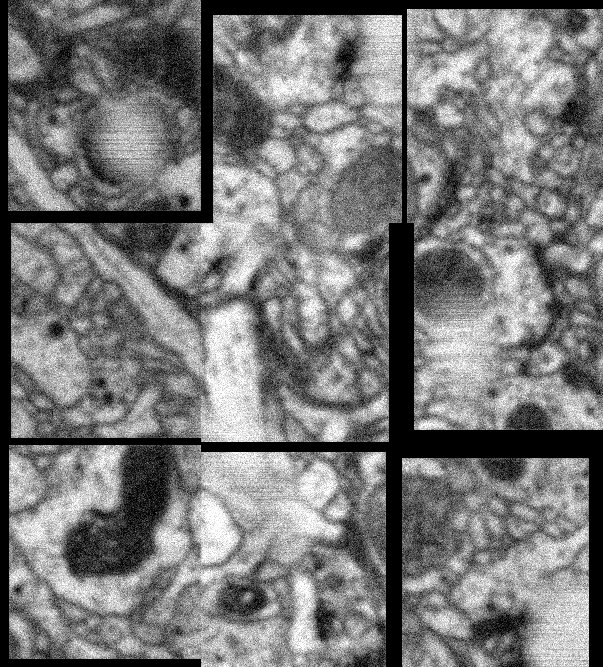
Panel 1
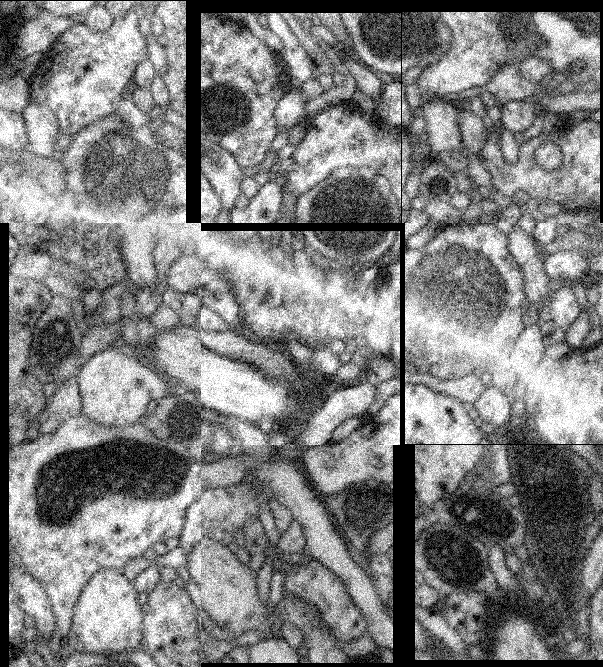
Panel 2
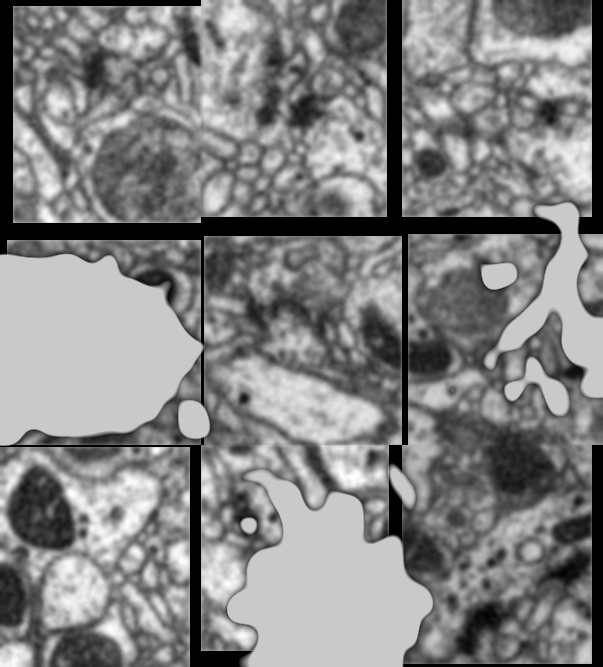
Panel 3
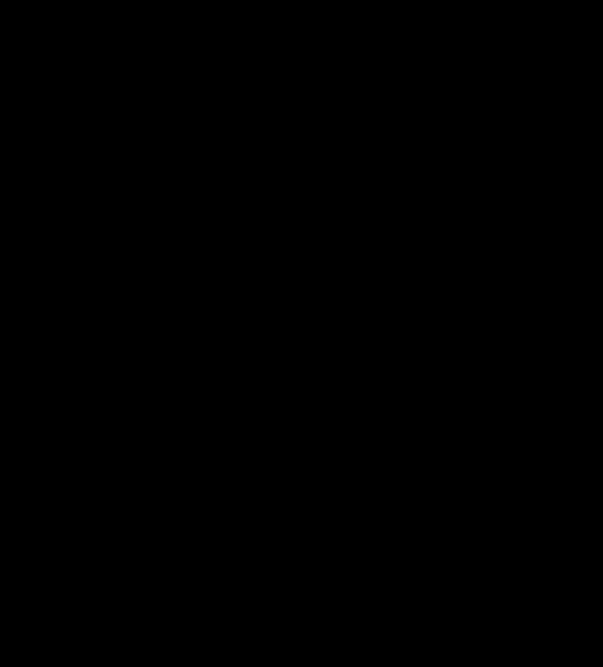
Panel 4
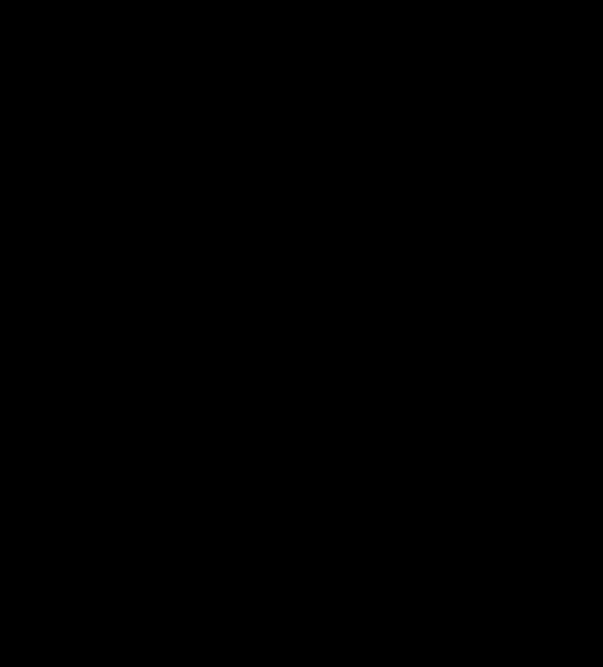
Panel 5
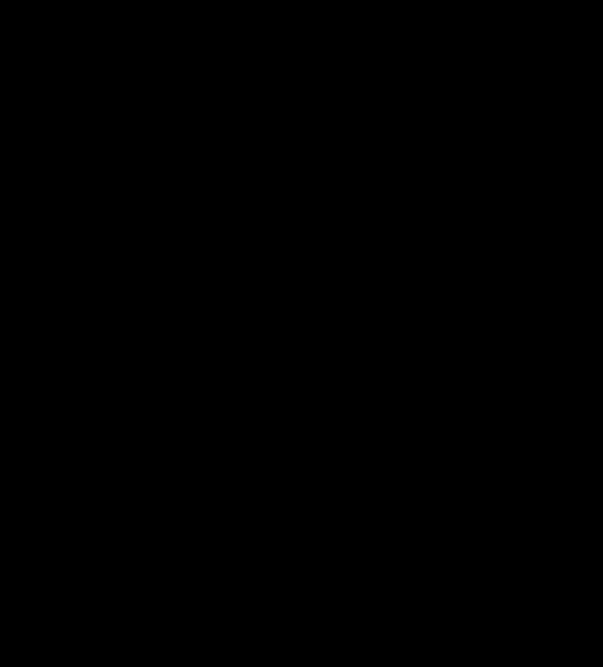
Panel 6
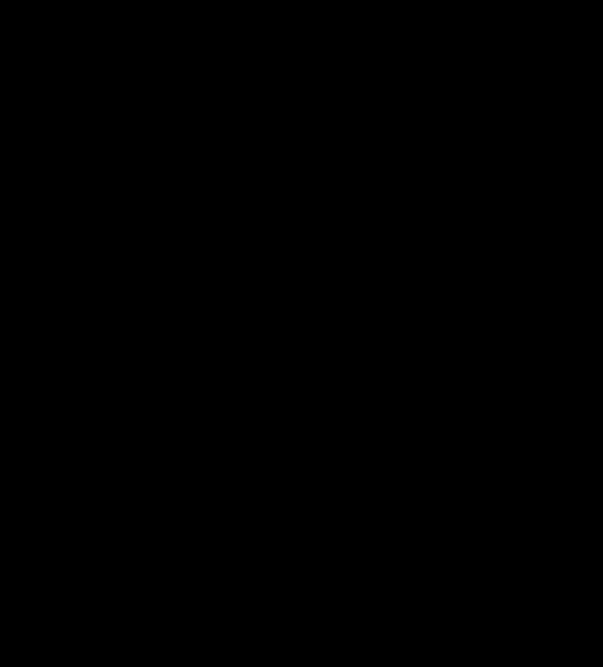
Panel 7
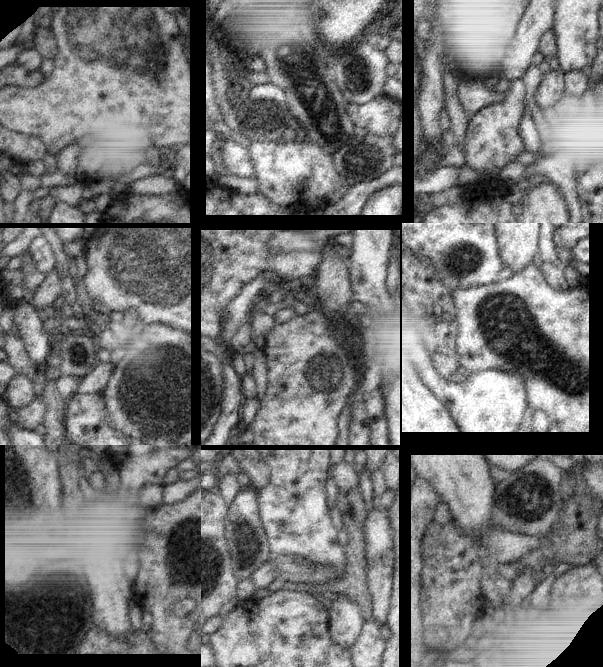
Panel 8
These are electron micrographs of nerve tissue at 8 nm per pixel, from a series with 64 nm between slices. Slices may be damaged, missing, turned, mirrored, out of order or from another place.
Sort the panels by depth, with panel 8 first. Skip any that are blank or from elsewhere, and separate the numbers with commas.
8, 2, 1, 3

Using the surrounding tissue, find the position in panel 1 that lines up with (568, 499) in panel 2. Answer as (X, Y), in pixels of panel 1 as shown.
(188, 49)

